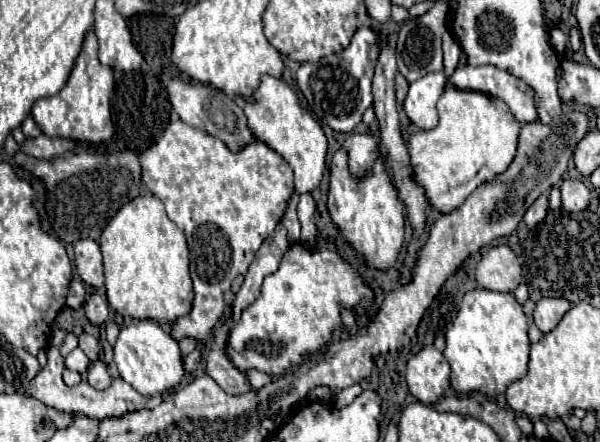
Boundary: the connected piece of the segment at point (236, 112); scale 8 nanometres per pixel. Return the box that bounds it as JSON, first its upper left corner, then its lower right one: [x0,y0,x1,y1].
[167,79,253,151]

